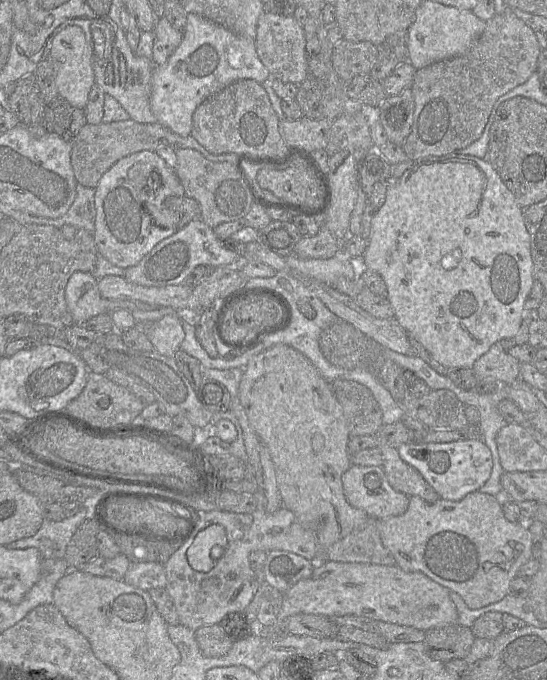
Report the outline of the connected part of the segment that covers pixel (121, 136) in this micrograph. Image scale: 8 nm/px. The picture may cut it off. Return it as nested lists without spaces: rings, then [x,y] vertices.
[[[131,118],[125,121],[109,123],[86,123],[80,129],[79,133],[70,140],[72,144],[71,164],[77,182],[85,187],[95,189],[103,174],[108,171],[119,159],[143,150],[155,151],[159,146],[167,146],[168,134],[171,132],[172,131],[168,127],[160,124],[159,122],[139,123]]]

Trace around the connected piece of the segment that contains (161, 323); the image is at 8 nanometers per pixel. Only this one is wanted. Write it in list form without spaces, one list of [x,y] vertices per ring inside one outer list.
[[[177,313],[169,314],[153,322],[147,337],[161,355],[173,357],[185,338],[182,321]]]

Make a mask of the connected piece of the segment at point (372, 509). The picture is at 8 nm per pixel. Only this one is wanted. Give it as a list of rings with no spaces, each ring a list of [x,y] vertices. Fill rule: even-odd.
[[[352,464],[343,473],[342,485],[345,498],[355,508],[363,510],[371,519],[382,520],[400,516],[409,506],[409,496],[395,491],[389,484],[382,466],[360,466]]]

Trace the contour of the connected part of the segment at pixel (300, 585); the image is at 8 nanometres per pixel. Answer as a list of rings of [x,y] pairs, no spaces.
[[[318,561],[309,578],[297,582],[283,593],[277,624],[282,624],[288,617],[296,614],[313,614],[326,618],[354,615],[426,632],[432,628],[457,624],[458,613],[450,593],[448,588],[436,583],[425,574],[405,572],[397,565]]]

